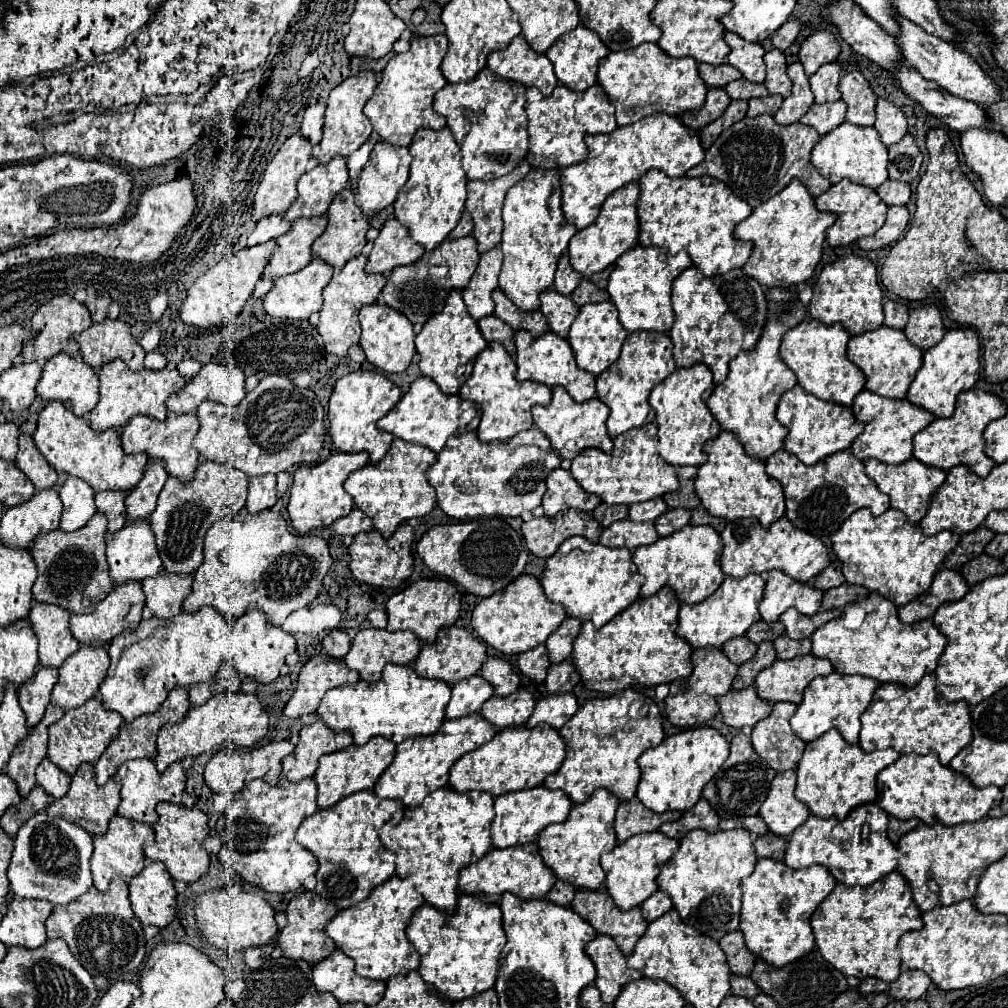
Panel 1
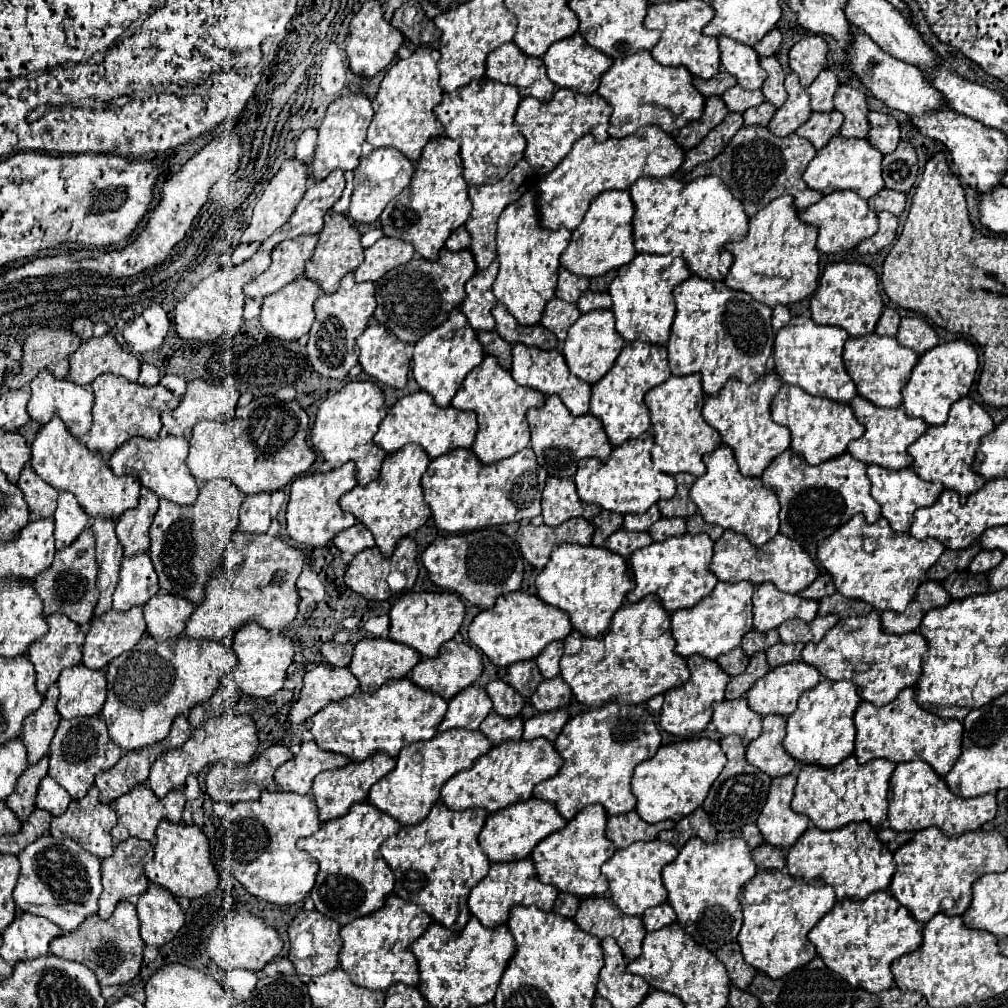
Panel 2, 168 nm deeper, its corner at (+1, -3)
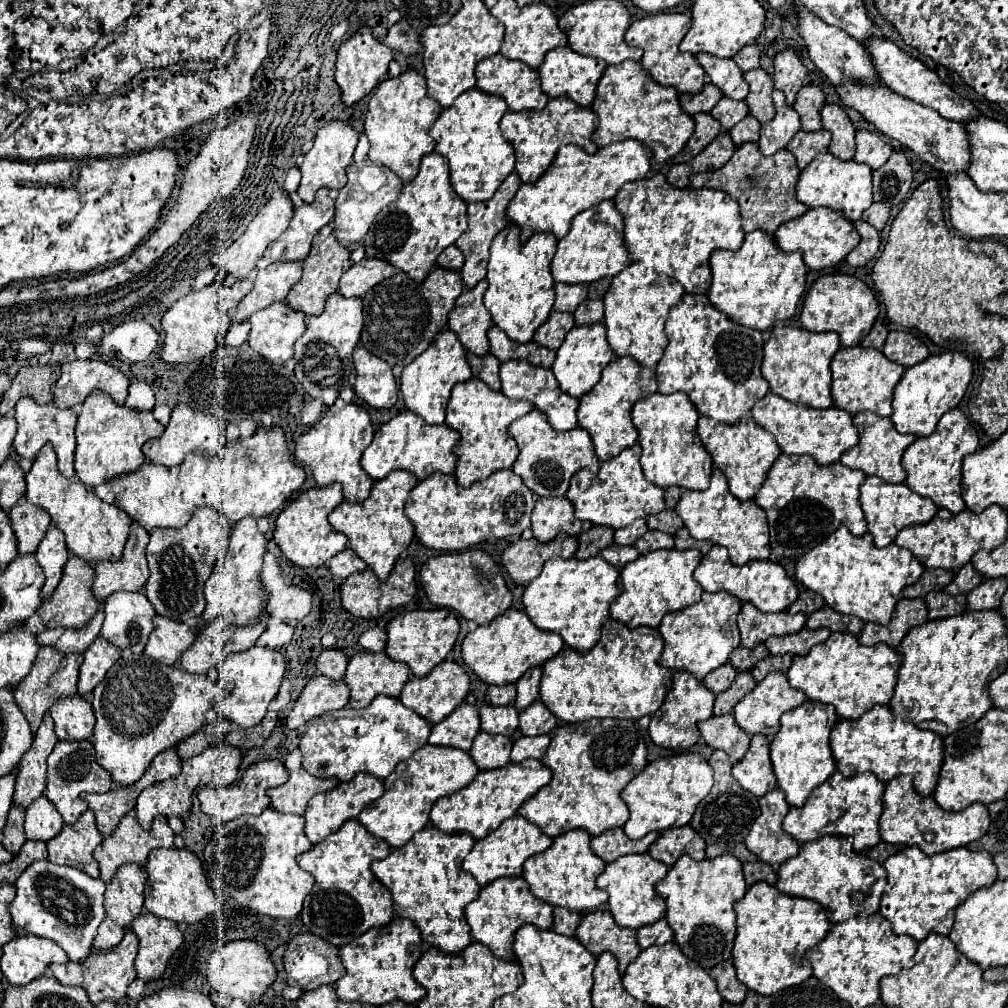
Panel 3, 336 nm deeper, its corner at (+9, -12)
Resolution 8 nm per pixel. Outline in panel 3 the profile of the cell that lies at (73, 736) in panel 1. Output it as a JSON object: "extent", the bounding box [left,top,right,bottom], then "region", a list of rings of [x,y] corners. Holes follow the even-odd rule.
{"extent":[44,742,112,824],"region":[[[58,742],[48,756],[48,784],[44,796],[56,806],[66,824],[74,824],[82,812],[88,810],[88,804],[82,800],[82,792],[108,792],[112,780],[104,768],[98,766],[94,758],[94,746],[90,742]]]}

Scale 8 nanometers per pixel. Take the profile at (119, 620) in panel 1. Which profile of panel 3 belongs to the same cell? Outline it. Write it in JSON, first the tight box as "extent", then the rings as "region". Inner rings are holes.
{"extent":[78,638,122,696],"region":[[[96,638],[84,652],[84,664],[80,666],[78,678],[78,694],[80,696],[90,694],[92,688],[104,680],[106,672],[120,658],[120,654],[122,654],[120,648],[112,646],[108,640]]]}

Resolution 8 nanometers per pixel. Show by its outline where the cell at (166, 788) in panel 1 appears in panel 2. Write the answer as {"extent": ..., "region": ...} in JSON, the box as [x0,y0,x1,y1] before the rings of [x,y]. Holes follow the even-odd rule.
{"extent":[112,785,184,843],"region":[[[138,785],[138,787],[132,787],[132,791],[128,791],[128,795],[120,795],[116,801],[114,801],[114,809],[118,813],[118,823],[116,827],[112,829],[112,839],[114,843],[120,843],[128,837],[138,837],[138,839],[146,839],[146,841],[152,841],[154,833],[156,833],[156,827],[162,819],[170,819],[174,823],[180,821],[180,815],[182,815],[182,809],[184,809],[184,795],[180,791],[170,791],[164,799],[158,799],[148,785]]]}

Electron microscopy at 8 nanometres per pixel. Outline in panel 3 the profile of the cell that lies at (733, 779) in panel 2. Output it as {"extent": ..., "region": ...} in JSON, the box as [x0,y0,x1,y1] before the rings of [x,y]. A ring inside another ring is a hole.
{"extent":[690,750,758,844],"region":[[[714,750],[714,754],[710,756],[710,766],[714,770],[714,786],[710,790],[710,794],[698,804],[690,826],[706,840],[706,844],[716,844],[716,842],[724,842],[724,844],[738,844],[744,842],[750,826],[754,824],[754,820],[758,818],[758,798],[750,792],[746,792],[738,782],[734,782],[730,770],[732,764],[728,762],[726,752],[722,750]]]}

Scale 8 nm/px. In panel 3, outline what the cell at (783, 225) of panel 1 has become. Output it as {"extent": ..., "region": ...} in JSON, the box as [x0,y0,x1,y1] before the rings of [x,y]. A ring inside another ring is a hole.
{"extent":[708,230,806,330],"region":[[[762,230],[750,232],[738,252],[714,250],[710,256],[712,286],[708,300],[714,308],[720,308],[730,320],[746,328],[768,330],[778,320],[794,316],[800,296],[806,288],[806,264],[800,252],[780,252],[774,238]]]}

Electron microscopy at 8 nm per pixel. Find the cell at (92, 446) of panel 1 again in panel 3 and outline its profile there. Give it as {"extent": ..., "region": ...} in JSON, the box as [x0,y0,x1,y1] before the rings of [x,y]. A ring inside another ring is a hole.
{"extent":[26,444,130,564],"region":[[[46,444],[40,450],[38,460],[34,460],[26,476],[26,484],[28,484],[26,498],[50,514],[52,522],[64,532],[66,548],[70,554],[80,556],[90,564],[92,562],[98,564],[104,560],[110,560],[110,562],[120,560],[124,544],[130,534],[130,518],[120,508],[104,504],[84,484],[64,478],[56,466],[56,452],[54,448],[50,448],[50,444]]]}

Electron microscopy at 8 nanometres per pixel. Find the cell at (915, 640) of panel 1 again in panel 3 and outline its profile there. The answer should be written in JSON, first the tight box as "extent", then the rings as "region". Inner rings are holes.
{"extent":[786,632,902,720],"region":[[[832,632],[826,642],[816,644],[806,656],[794,656],[786,676],[790,686],[802,690],[806,698],[834,706],[844,720],[856,720],[872,706],[890,702],[900,660],[902,656],[886,644],[862,646],[856,636]]]}

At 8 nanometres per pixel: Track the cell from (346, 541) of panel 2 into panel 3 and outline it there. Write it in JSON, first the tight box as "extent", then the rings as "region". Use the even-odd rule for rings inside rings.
{"extent":[328,548,368,582],"region":[[[346,548],[346,550],[342,550],[340,554],[336,554],[330,562],[328,562],[328,570],[330,570],[330,574],[338,580],[338,582],[344,582],[350,574],[354,574],[354,572],[364,572],[368,566],[350,550],[350,548]]]}

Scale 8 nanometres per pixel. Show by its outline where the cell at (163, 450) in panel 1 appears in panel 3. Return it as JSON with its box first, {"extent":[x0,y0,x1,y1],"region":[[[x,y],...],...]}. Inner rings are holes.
{"extent":[94,460,194,532],"region":[[[148,460],[142,464],[138,472],[124,474],[112,482],[100,484],[98,488],[94,488],[94,492],[106,504],[114,504],[122,508],[132,518],[132,522],[146,528],[148,532],[152,532],[154,528],[182,528],[188,524],[194,510],[192,506],[182,502],[176,474],[168,468],[154,466]]]}

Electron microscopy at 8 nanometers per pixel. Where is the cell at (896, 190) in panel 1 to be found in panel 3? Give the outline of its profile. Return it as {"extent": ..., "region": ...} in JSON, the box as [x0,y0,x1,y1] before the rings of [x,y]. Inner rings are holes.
{"extent":[862,202,890,230],"region":[[[874,202],[864,214],[862,214],[862,220],[872,224],[876,230],[882,230],[886,226],[890,218],[890,206],[888,204],[882,204],[882,202]]]}

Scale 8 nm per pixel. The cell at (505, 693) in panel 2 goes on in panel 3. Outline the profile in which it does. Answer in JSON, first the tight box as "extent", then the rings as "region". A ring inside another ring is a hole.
{"extent":[480,706,518,736],"region":[[[480,706],[480,730],[488,734],[512,736],[518,728],[518,710],[514,706]]]}

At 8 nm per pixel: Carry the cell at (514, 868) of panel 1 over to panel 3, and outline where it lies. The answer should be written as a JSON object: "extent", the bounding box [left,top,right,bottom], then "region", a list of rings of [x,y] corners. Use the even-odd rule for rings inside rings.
{"extent":[466,878,552,960],"region":[[[498,878],[480,890],[480,896],[466,906],[466,920],[470,924],[470,934],[476,942],[488,946],[494,956],[516,960],[512,942],[514,934],[522,924],[534,924],[540,930],[552,928],[552,906],[544,900],[534,900],[524,878]]]}

